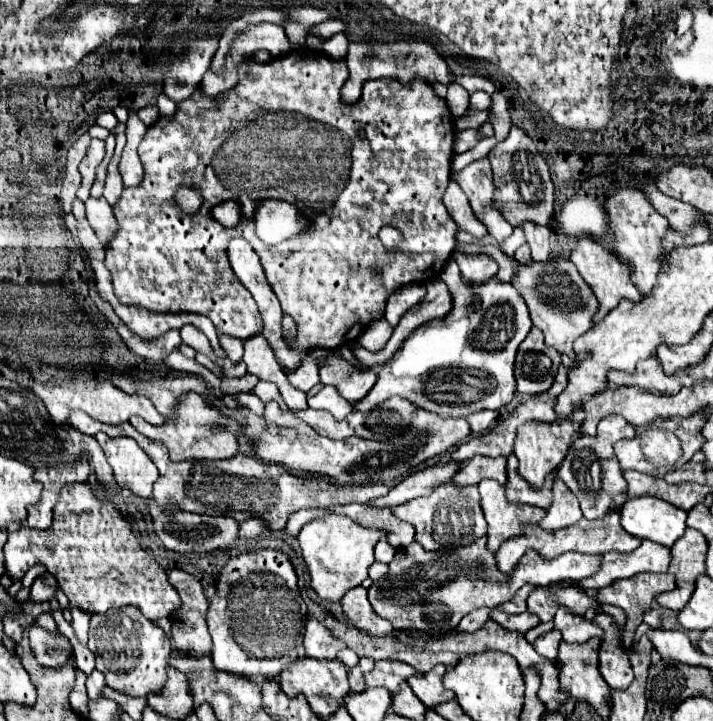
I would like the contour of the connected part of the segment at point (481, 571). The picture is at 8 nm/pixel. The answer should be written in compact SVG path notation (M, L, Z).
M485 538L473 542L471 546L449 550L445 554L425 552L417 542L399 548L389 564L389 574L373 582L369 588L369 602L377 616L389 620L395 630L417 628L425 632L447 632L455 628L463 616L477 608L495 608L507 602L523 584L547 586L559 580L579 580L595 574L599 570L599 558L591 554L561 554L551 562L539 558L539 554L525 554L519 562L519 570L511 578L503 578L495 570L495 556L487 550Z

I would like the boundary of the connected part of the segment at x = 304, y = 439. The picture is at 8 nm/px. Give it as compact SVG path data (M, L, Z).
M269 402L263 418L269 424L269 430L263 438L253 440L257 458L285 464L291 472L299 476L333 476L341 486L345 484L367 484L367 482L389 482L401 476L409 476L411 468L419 466L427 458L439 456L455 448L461 440L471 434L471 428L465 418L439 418L437 414L427 414L419 410L413 418L407 434L399 436L393 442L373 442L363 438L347 438L347 440L329 440L309 428L303 420L295 418L289 410L281 412L277 402Z

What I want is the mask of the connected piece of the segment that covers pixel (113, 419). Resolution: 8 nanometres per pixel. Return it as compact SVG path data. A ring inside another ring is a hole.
M33 380L29 384L29 390L33 390L45 402L47 412L49 412L53 424L63 426L63 428L69 428L69 414L71 414L71 410L83 410L91 418L95 418L99 422L105 422L109 426L119 426L119 424L127 422L133 414L139 414L141 418L145 418L147 422L155 424L155 426L163 424L163 420L165 420L155 410L151 400L147 400L145 396L125 394L123 390L113 386L109 380L105 380L105 382L95 382L95 380L59 380L59 382L49 380L49 382L37 382L37 380Z

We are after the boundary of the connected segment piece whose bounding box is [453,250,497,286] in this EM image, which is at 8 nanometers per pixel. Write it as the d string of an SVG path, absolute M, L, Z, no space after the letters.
M455 250L453 256L461 268L463 278L467 278L475 286L481 282L487 282L497 274L497 264L487 256L467 256L467 254L461 254L459 250Z

